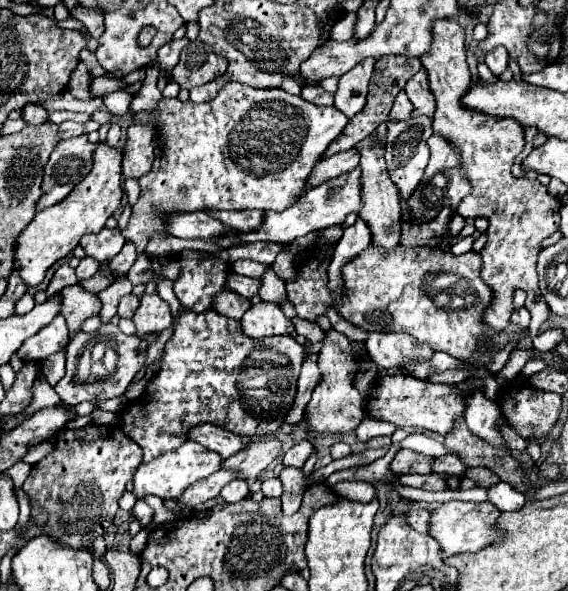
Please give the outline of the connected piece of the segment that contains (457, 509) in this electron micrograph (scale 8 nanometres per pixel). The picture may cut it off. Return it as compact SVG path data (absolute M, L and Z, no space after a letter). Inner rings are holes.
M448 501L432 511L430 535L442 545L446 557L458 555L458 553L476 553L476 551L482 551L486 545L506 539L506 531L496 525L498 517L500 517L500 511L494 509L490 501L482 501L482 503Z

